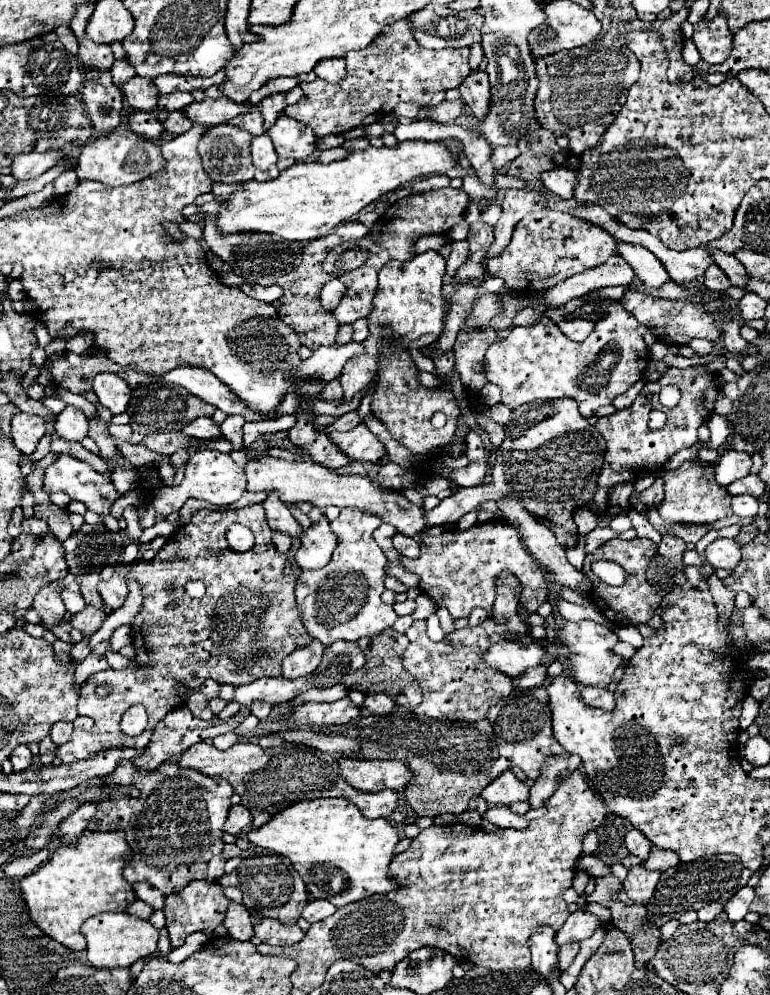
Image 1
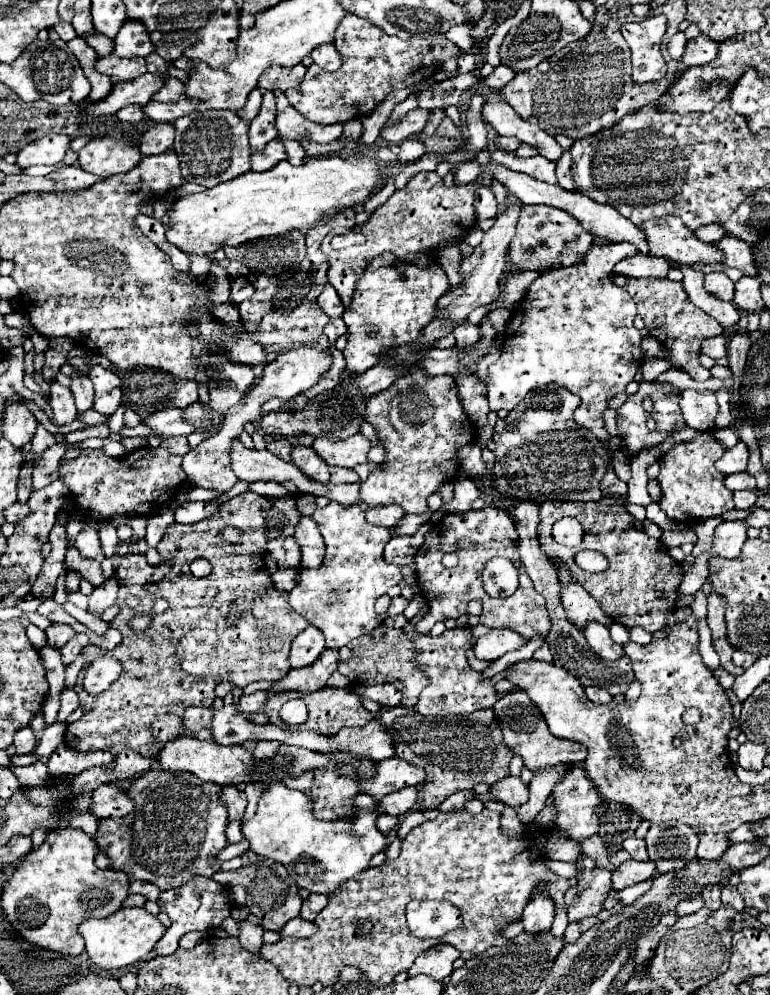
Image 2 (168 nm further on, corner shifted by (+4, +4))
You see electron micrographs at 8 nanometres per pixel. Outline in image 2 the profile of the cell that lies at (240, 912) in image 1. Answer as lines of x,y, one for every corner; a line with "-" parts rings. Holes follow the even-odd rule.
249,920
239,922
239,942
243,948
251,950
253,954
259,954
259,948
263,944
261,936
263,936
263,928
259,924
253,924

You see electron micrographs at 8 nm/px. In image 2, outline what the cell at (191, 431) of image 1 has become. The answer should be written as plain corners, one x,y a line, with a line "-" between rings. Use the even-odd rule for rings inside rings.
169,408
169,410
161,410
157,414
151,414
145,420
145,424
149,424
151,430
159,436
187,436
191,432
203,434
203,430
189,426
189,422
185,422
185,418
181,418
181,410
177,410
177,408

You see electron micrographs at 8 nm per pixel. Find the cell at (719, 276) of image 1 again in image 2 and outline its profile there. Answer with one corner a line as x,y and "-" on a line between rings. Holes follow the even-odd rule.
709,272
709,274
705,274
705,288
707,288
707,292
715,294
717,298
721,298
725,302
733,300
733,286
735,284
723,272

